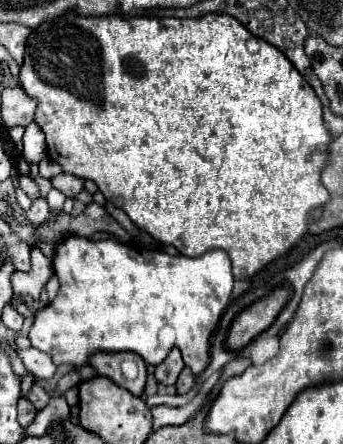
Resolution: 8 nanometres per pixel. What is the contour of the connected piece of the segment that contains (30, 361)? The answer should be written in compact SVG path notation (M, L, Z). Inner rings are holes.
M33 347L29 349L17 349L21 351L21 359L23 359L23 365L27 367L27 371L35 373L35 377L43 377L43 379L49 379L55 375L55 365L51 361L51 357L43 351L37 351Z

